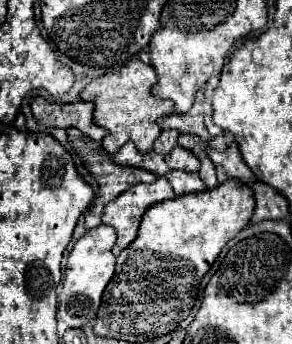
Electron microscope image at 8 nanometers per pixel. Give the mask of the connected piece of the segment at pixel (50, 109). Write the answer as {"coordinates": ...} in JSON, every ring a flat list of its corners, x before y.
{"coordinates":[[35,97,31,101,31,113,43,127,75,127,83,135,91,137,95,143,101,143,101,139,107,135,105,129,97,127,91,123,93,117,93,105,91,103,67,103,67,105,57,105,57,103,47,103,43,97]]}

